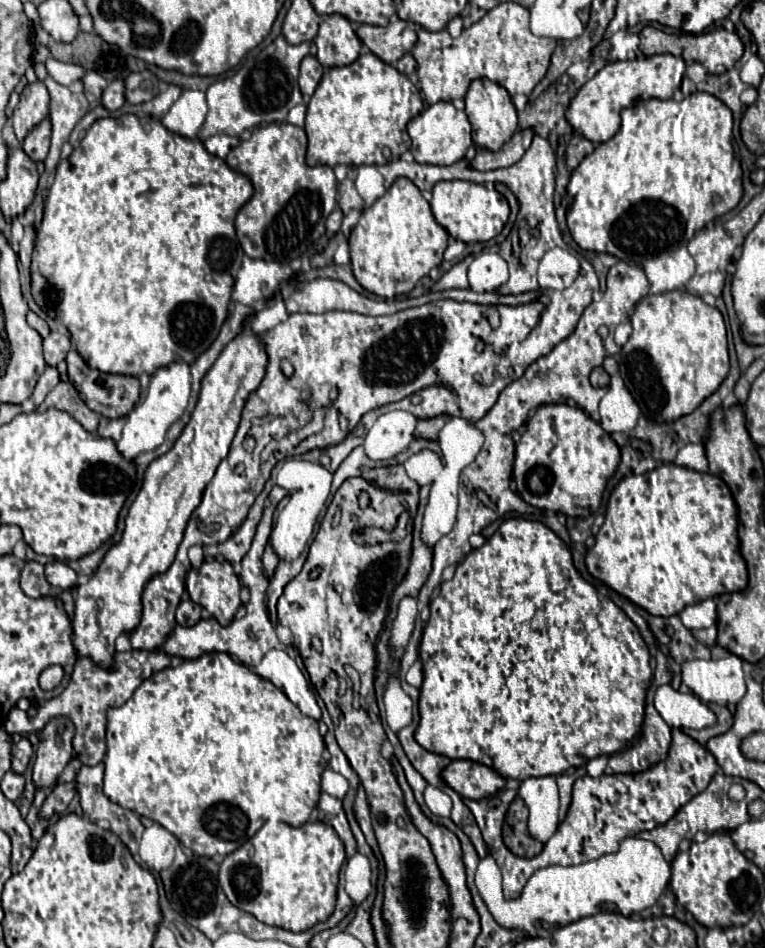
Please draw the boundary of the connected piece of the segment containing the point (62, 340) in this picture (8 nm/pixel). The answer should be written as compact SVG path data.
M51 333L45 341L43 341L43 355L45 355L45 361L47 365L57 365L65 359L67 351L71 347L71 341L67 335L61 335L61 333Z

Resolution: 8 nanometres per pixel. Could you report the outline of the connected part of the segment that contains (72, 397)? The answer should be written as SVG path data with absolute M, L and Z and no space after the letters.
M59 383L55 389L49 391L49 395L45 397L45 401L39 405L39 411L47 411L47 409L61 409L65 413L69 413L77 423L83 425L83 429L87 431L95 431L99 425L99 415L93 413L79 397L79 393L75 391L75 387L71 383Z

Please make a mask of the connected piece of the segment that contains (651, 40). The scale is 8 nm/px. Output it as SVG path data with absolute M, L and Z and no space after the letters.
M645 27L641 33L639 33L639 49L651 57L651 55L659 55L659 53L675 53L677 55L677 43L679 43L679 37L677 35L669 35L661 29L655 29L655 27Z

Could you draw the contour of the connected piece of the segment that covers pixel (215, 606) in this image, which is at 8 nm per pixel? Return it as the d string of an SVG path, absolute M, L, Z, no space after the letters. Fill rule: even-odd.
M205 561L199 569L191 569L185 587L191 601L201 605L221 625L229 625L241 607L241 583L227 561Z

